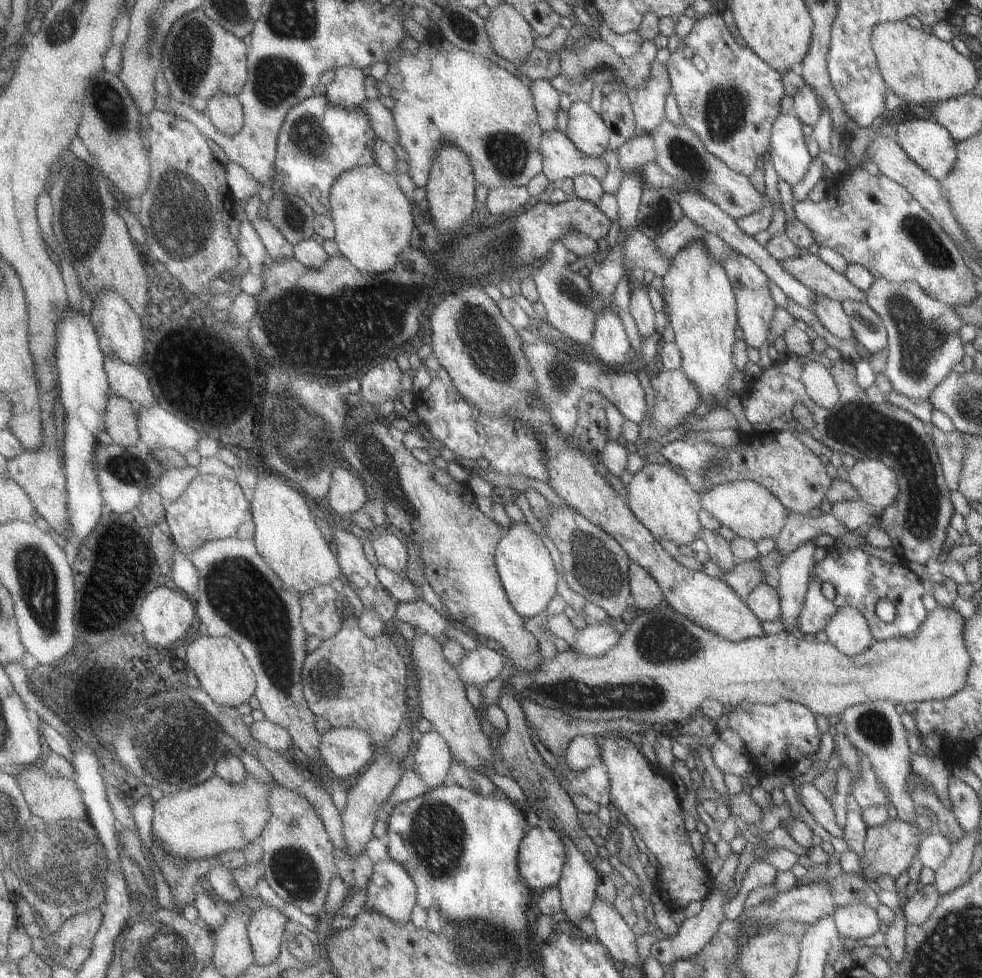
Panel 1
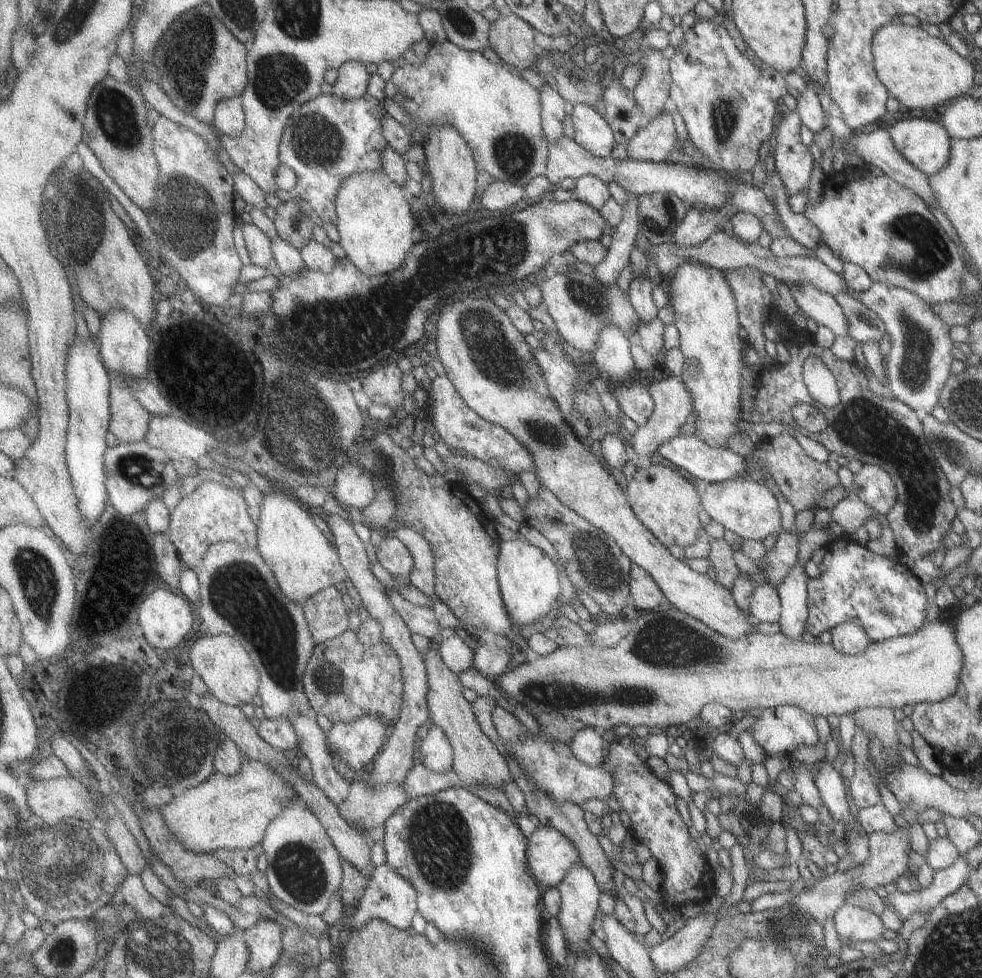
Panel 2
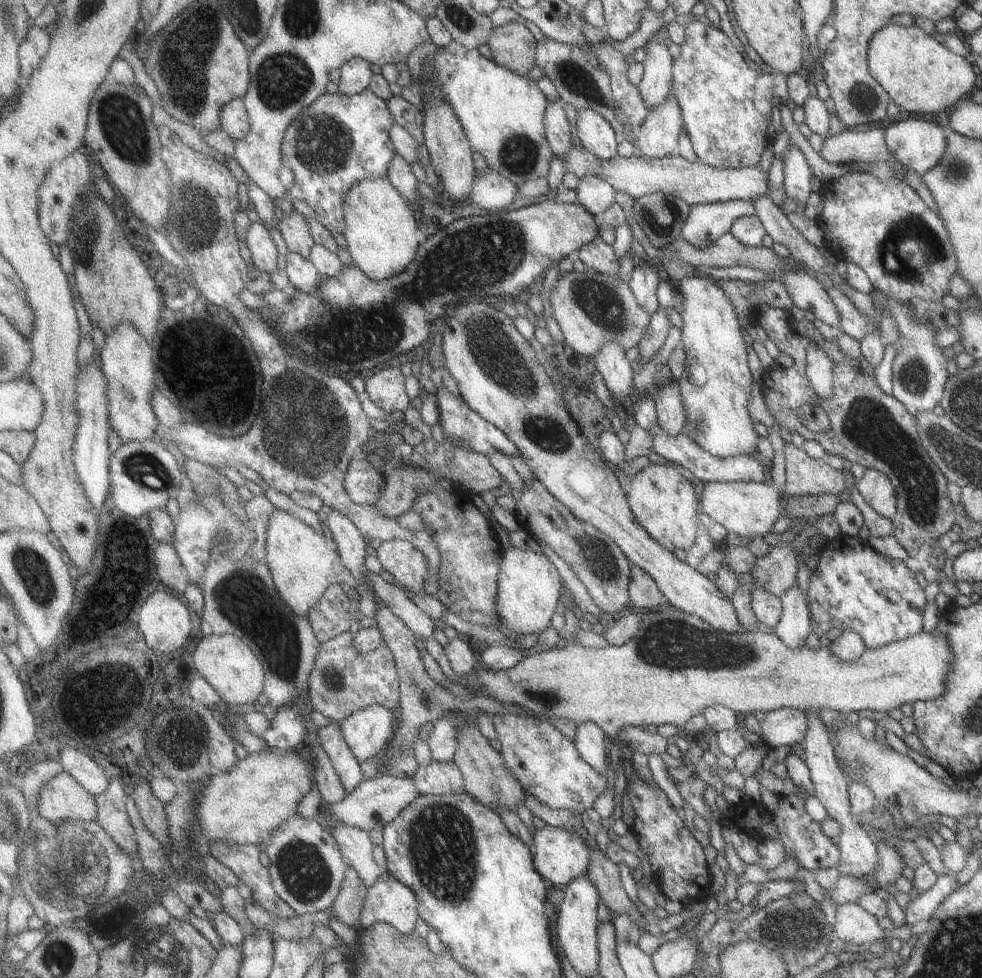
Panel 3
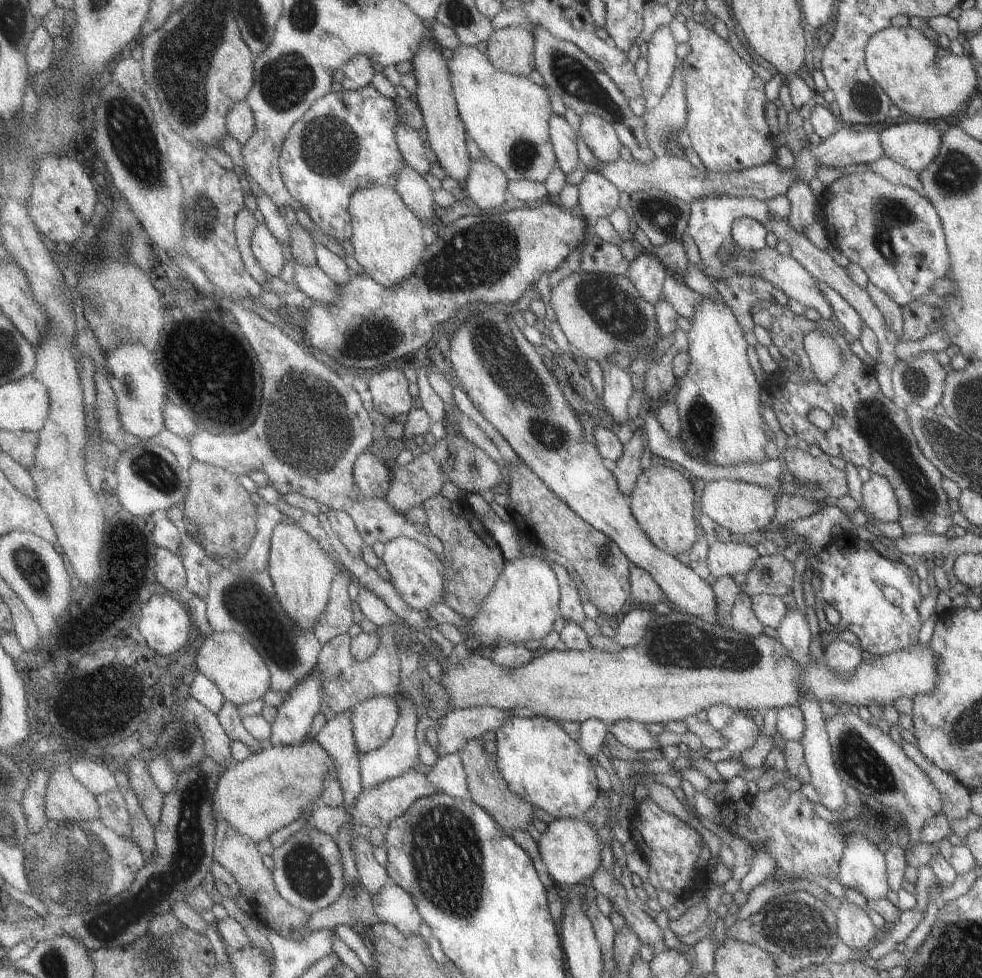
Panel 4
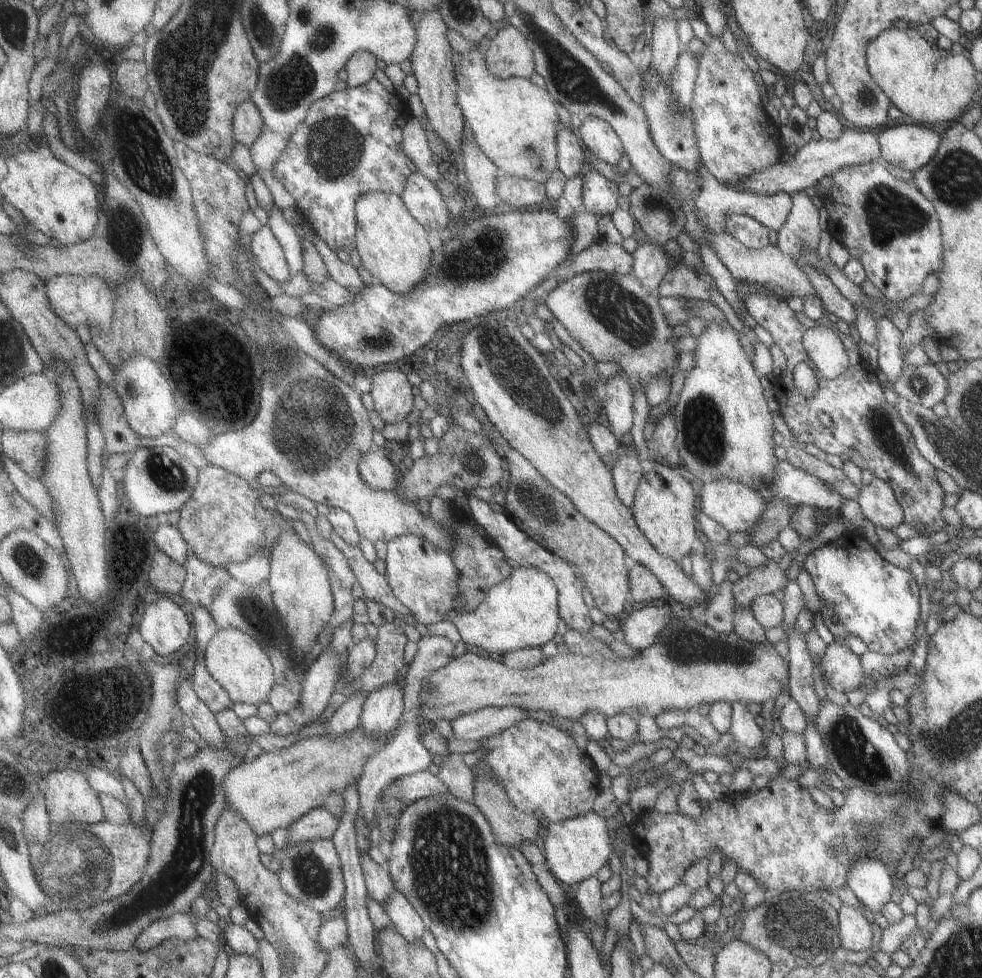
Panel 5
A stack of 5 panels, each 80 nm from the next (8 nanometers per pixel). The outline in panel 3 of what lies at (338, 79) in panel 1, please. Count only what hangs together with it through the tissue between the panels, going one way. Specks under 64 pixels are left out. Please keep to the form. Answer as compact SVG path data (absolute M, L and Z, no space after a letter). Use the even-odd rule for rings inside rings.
M353 58L340 67L337 93L345 95L361 94L373 80L373 68L363 58Z

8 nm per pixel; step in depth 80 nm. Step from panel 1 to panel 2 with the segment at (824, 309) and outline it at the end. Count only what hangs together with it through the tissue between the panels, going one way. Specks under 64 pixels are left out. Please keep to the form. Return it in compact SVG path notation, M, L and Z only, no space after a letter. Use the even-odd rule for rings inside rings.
M793 283L790 292L797 302L797 308L805 317L827 328L835 337L847 334L845 316L829 294L819 292L817 288L813 289L813 286L797 283Z

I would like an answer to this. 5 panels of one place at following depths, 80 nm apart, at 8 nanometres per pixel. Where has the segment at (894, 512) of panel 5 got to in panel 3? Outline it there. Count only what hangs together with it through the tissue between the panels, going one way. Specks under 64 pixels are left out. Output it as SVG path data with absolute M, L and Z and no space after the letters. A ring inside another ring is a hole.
M865 468L861 478L855 480L853 488L876 514L887 519L893 516L896 504L895 490L885 474L873 468Z

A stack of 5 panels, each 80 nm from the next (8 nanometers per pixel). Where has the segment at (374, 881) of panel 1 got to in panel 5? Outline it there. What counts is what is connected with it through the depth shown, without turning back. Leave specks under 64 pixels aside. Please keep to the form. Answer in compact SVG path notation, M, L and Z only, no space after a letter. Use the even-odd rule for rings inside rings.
M395 890L389 896L389 900L383 904L383 910L387 912L397 931L409 942L421 940L428 930L419 912L409 902L409 898L399 890Z

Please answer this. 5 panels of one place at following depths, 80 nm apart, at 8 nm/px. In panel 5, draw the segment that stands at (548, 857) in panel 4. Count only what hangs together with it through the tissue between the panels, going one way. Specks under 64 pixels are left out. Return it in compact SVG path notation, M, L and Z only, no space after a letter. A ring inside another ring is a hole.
M593 811L562 822L548 822L545 828L547 835L543 840L543 860L557 882L578 884L585 878L594 877L601 866L608 864L611 840L605 820L594 815Z

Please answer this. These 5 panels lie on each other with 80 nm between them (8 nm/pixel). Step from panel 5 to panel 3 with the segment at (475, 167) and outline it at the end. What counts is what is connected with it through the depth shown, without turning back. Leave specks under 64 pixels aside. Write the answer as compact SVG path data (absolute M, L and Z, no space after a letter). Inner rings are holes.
M490 169L486 174L477 176L470 199L478 207L494 213L503 211L516 196L517 185Z

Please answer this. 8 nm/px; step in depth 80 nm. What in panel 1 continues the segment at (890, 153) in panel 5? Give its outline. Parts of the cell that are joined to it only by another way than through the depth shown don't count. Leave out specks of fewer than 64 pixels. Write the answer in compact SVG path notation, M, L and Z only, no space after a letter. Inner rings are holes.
M900 119L894 128L894 141L931 178L941 181L952 169L956 141L940 124L931 119Z

